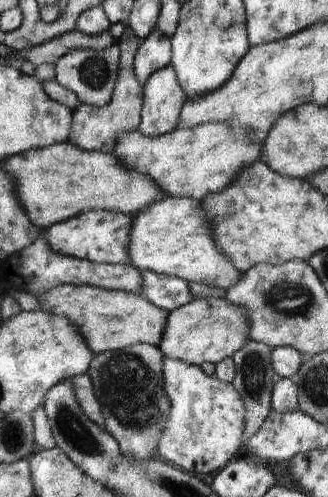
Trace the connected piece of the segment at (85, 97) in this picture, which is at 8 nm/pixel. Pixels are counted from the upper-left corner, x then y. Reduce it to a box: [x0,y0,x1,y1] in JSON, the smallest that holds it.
[55,43,122,107]

